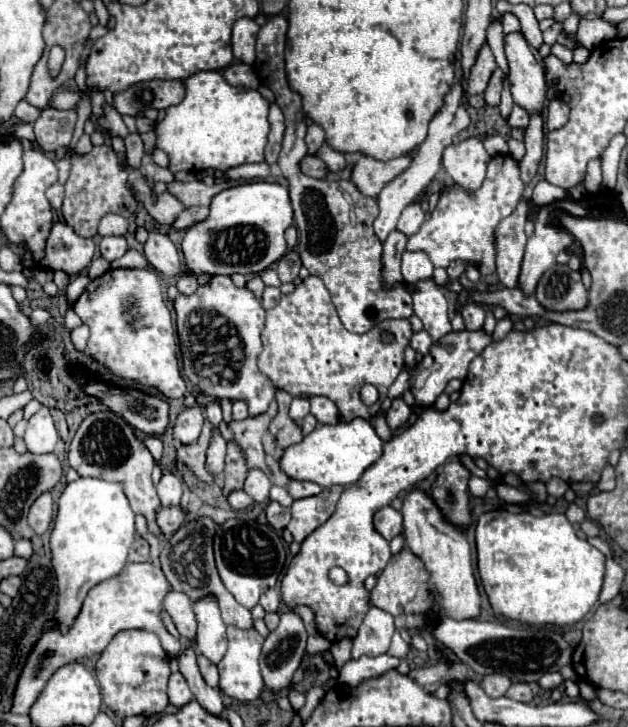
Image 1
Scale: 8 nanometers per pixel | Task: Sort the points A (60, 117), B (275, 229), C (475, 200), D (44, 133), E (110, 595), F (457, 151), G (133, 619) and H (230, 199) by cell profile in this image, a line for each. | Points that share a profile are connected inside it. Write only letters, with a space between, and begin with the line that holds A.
A D
B H
C
E G
F

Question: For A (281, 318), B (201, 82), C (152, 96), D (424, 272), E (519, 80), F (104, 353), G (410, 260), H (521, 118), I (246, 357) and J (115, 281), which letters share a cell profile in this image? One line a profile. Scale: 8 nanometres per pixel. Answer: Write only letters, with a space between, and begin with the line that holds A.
A
B
C
D G
E
F J
H
I

